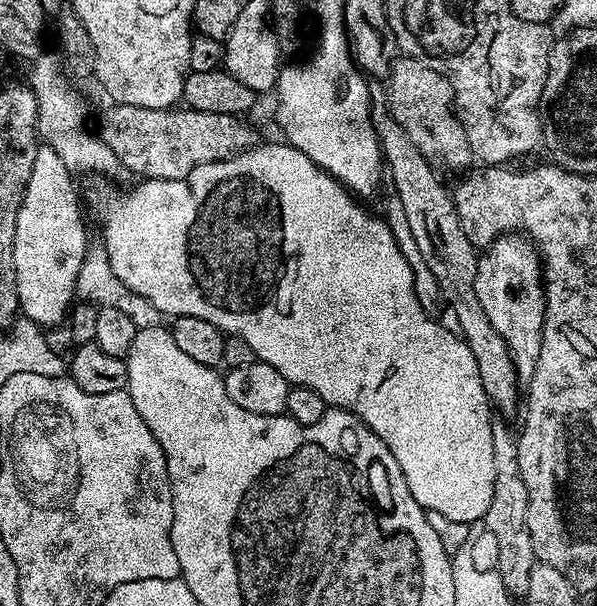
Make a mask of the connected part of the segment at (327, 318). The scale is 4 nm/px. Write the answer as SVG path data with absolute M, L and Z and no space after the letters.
M287 141L279 142L261 142L241 155L198 165L198 169L184 179L145 179L129 191L106 192L99 199L96 211L104 222L102 246L108 254L114 277L118 277L126 289L138 293L138 297L146 297L161 316L198 317L216 326L225 336L242 337L242 341L254 349L257 360L274 365L288 384L314 389L329 408L357 415L384 442L386 449L394 453L394 461L398 461L398 469L402 469L402 477L406 477L414 501L418 501L425 512L442 513L442 517L450 517L450 521L469 525L481 522L486 509L490 509L490 497L494 497L494 415L478 377L474 353L470 353L468 344L455 330L447 331L442 324L436 323L440 321L422 309L412 284L410 265L402 249L398 249L398 241L387 222L379 214L371 215L357 196L330 173L314 165L306 153L294 149Z

